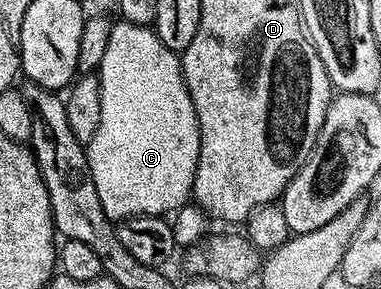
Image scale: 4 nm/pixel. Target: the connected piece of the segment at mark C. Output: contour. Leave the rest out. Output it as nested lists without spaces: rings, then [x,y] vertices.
[[[116,21],[110,27],[110,41],[106,41],[106,53],[102,53],[102,61],[98,68],[100,81],[100,97],[102,105],[102,121],[98,121],[98,133],[94,133],[92,142],[87,144],[86,154],[88,167],[94,177],[94,189],[98,189],[98,201],[102,201],[102,209],[106,217],[113,221],[123,221],[137,217],[164,217],[169,213],[175,213],[189,202],[192,193],[192,182],[200,156],[200,130],[198,129],[198,117],[194,113],[194,105],[190,101],[190,93],[184,84],[184,71],[180,68],[180,55],[171,51],[156,36],[151,26],[143,27],[133,23]]]

